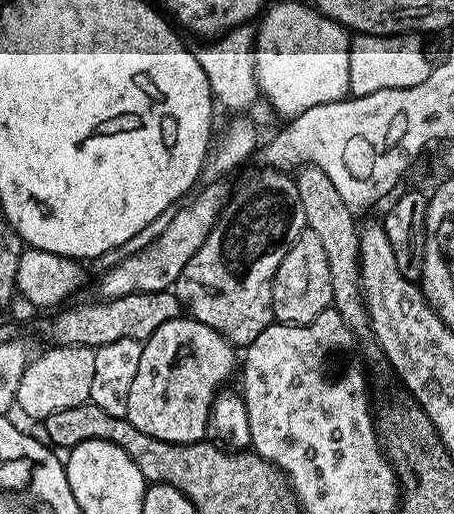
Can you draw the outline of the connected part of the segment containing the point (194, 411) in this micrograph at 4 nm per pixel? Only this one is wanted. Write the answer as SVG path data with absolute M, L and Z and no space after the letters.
M187 315L162 323L143 346L128 396L129 423L138 431L172 445L205 440L210 407L217 392L235 369L237 372L237 350L218 331Z

